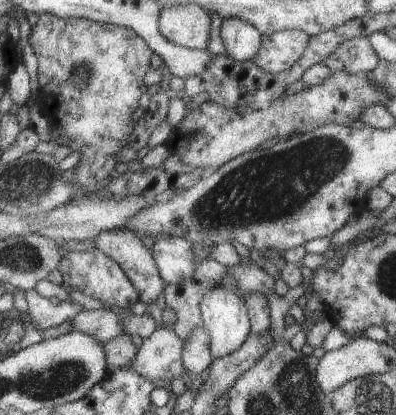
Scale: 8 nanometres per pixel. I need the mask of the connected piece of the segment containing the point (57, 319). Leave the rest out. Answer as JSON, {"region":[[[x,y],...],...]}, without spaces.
{"region":[[[26,290],[25,297],[34,319],[33,323],[43,331],[61,325],[67,320],[73,320],[78,313],[85,310],[83,305],[73,300],[60,301],[55,305],[53,301],[42,297],[35,290]]]}

